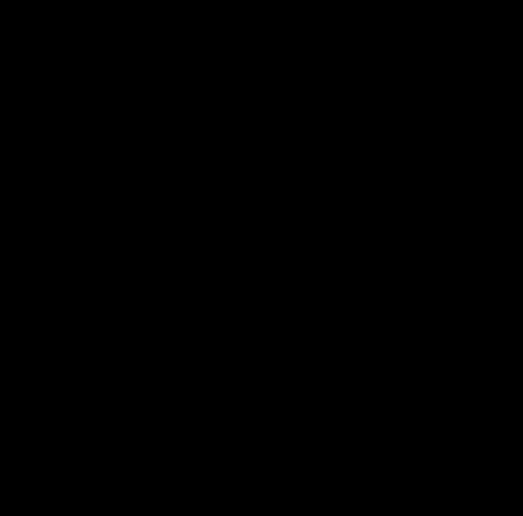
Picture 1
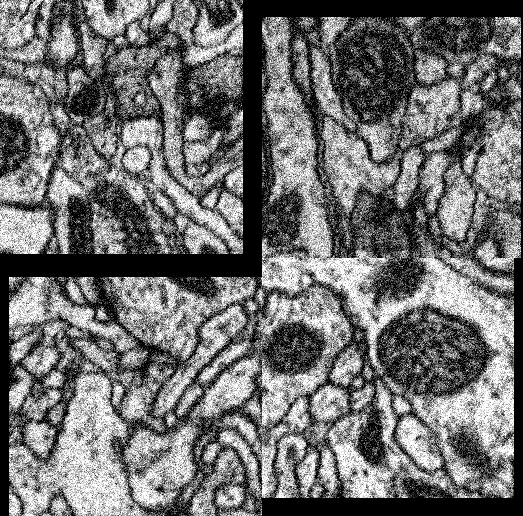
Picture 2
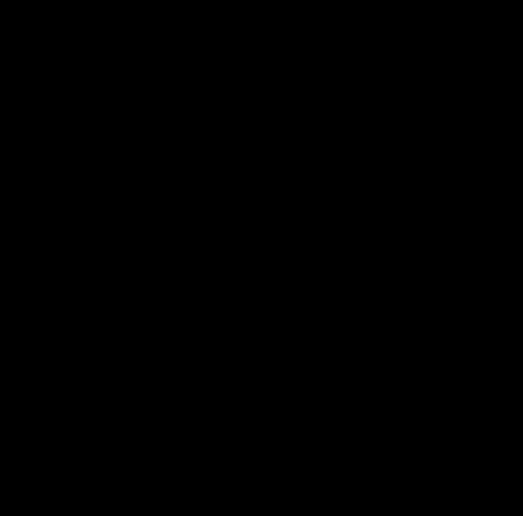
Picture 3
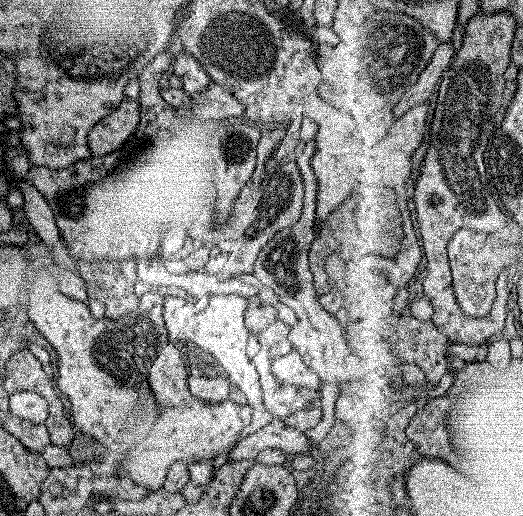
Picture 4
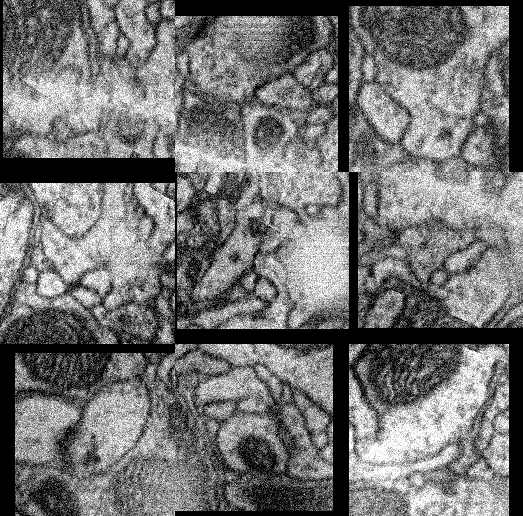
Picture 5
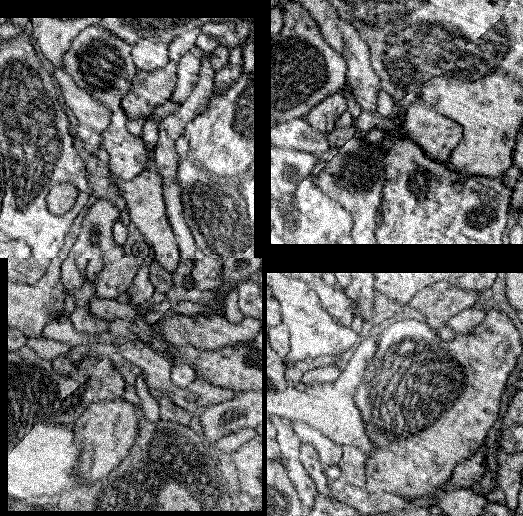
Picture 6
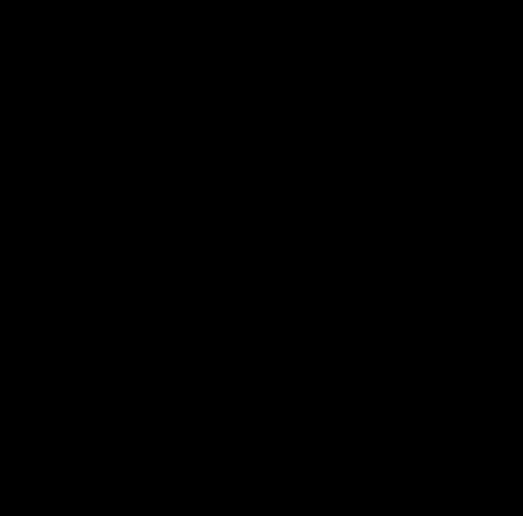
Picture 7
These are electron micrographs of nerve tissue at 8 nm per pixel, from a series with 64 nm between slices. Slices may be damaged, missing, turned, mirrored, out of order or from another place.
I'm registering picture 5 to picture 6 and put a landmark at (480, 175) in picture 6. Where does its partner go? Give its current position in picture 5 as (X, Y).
(422, 162)

